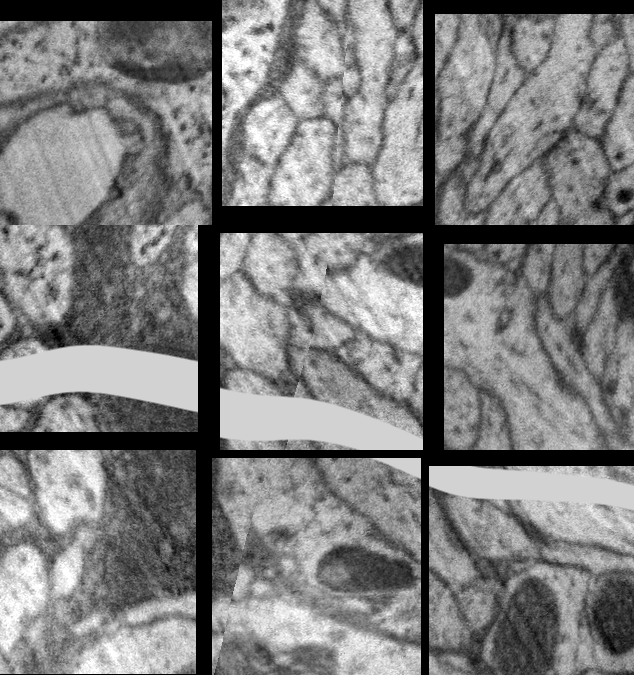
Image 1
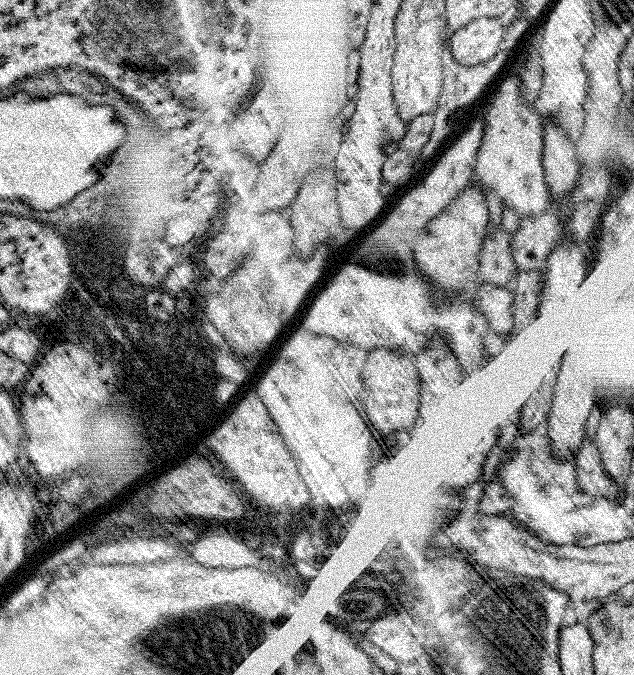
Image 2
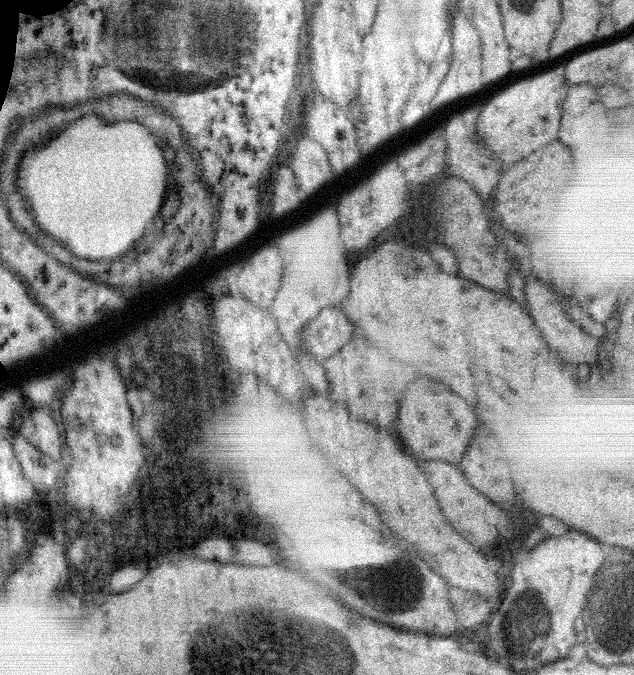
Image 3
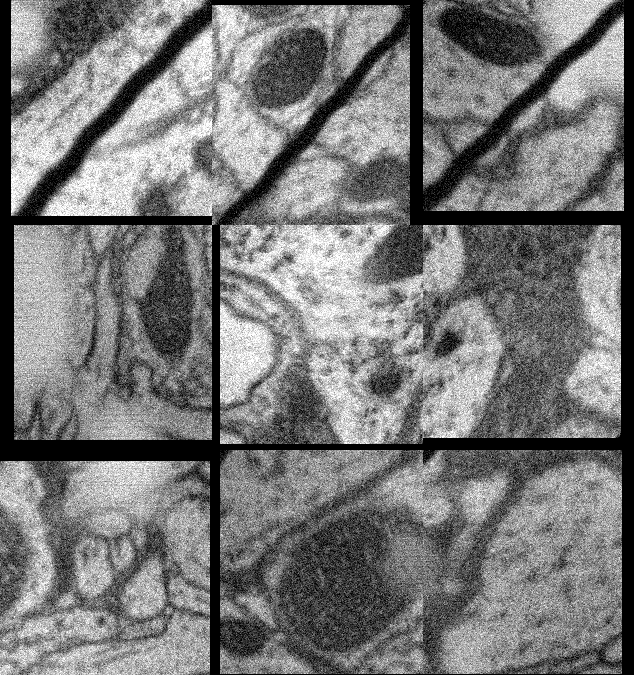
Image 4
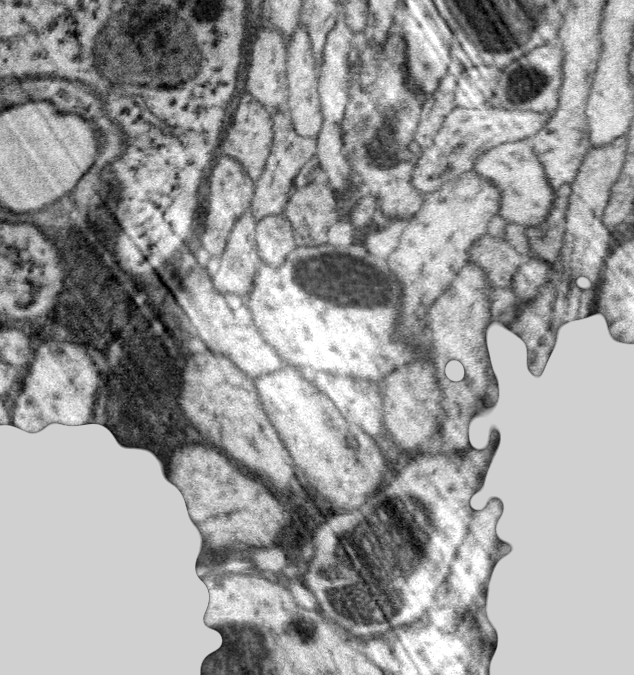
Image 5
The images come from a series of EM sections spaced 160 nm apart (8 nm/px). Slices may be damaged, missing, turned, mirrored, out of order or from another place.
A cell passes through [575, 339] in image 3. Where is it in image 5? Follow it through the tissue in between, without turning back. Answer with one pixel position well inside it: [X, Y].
[494, 253]

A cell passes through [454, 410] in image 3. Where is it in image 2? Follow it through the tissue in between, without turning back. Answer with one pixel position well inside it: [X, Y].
[390, 399]

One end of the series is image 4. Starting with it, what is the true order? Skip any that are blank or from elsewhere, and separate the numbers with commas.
4, 5, 2, 1, 3

